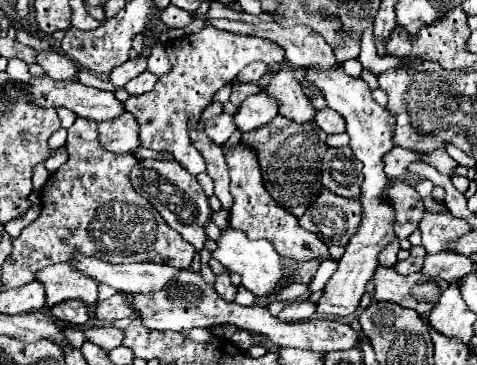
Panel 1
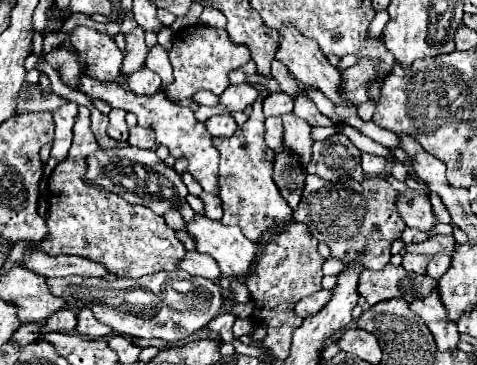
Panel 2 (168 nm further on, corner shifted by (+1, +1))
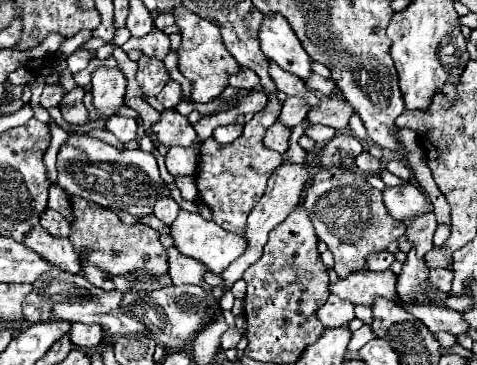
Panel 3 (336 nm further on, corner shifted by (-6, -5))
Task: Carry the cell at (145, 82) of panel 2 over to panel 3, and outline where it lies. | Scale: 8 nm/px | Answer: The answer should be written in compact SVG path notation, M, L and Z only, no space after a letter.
M169 80L165 84L165 88L157 94L157 100L165 106L165 108L175 108L181 102L181 86L175 80Z

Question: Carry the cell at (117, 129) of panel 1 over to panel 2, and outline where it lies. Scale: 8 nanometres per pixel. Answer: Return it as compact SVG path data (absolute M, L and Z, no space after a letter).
M112 108L112 112L108 114L110 124L108 124L108 130L106 130L110 138L114 138L116 142L122 142L122 144L128 140L128 126L126 126L124 116L126 116L126 112L124 112L124 110Z

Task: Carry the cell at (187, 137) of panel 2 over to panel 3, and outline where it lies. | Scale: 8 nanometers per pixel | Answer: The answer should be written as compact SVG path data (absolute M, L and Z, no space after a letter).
M175 110L161 112L161 122L153 126L153 132L157 134L159 142L169 146L187 146L195 142L195 130L189 124L189 120Z

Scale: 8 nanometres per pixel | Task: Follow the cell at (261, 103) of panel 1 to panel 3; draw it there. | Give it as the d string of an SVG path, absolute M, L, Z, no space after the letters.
M287 96L285 104L283 104L283 110L279 114L279 120L285 126L293 128L293 126L297 126L297 124L303 122L305 114L309 112L309 108L311 108L311 104L307 102L305 96Z

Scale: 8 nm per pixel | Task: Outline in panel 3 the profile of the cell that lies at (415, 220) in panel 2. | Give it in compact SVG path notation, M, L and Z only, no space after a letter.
M411 182L393 188L387 186L383 190L383 204L387 206L387 212L397 220L407 220L411 216L419 216L419 212L431 210L425 194Z

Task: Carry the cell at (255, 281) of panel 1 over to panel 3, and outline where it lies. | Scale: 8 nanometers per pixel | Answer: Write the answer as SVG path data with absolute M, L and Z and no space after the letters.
M179 212L179 216L175 218L173 224L169 224L169 236L173 238L175 242L175 248L183 254L183 256L189 256L189 258L195 258L203 264L207 264L207 268L215 274L223 272L233 260L237 260L241 254L243 254L243 248L245 242L239 234L231 234L223 228L219 228L213 220L205 220L201 214L191 214L191 212Z

